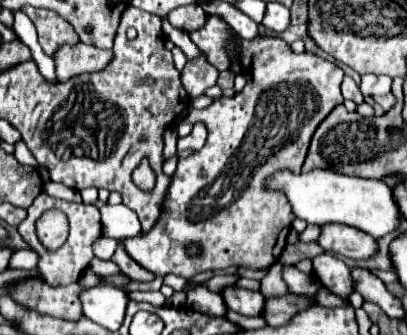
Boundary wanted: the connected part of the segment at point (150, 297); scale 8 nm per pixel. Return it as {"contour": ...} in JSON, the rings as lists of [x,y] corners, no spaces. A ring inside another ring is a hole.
{"contour":[[[142,291],[140,293],[132,293],[130,299],[134,299],[134,301],[148,301],[152,305],[164,305],[166,303],[166,297],[160,291],[152,291],[152,293],[142,293]]]}

